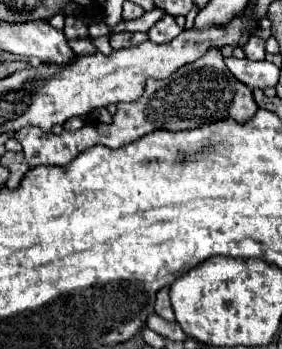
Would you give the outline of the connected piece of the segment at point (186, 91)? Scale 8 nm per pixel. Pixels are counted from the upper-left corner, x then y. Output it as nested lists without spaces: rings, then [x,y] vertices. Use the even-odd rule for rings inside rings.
[[[212,48],[202,58],[192,64],[182,66],[174,74],[164,80],[148,80],[144,94],[130,104],[118,104],[118,112],[114,114],[112,124],[88,122],[80,130],[62,130],[60,134],[44,132],[36,126],[16,130],[16,138],[24,148],[26,162],[34,166],[66,166],[80,152],[104,144],[108,148],[118,148],[136,138],[150,134],[154,130],[190,130],[208,122],[216,122],[220,118],[234,118],[238,122],[246,122],[256,114],[258,106],[252,98],[248,86],[232,78],[232,74],[224,66],[224,58],[220,50]]]

